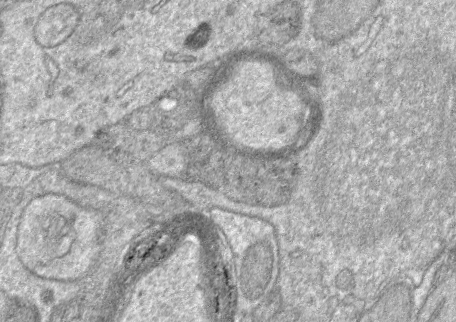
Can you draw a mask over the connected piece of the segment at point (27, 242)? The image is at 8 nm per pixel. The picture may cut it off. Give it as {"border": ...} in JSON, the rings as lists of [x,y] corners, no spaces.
{"border":[[[46,193],[34,198],[25,208],[18,226],[16,251],[24,266],[39,277],[72,281],[85,276],[96,263],[101,243],[101,210],[84,208],[65,196]]]}

